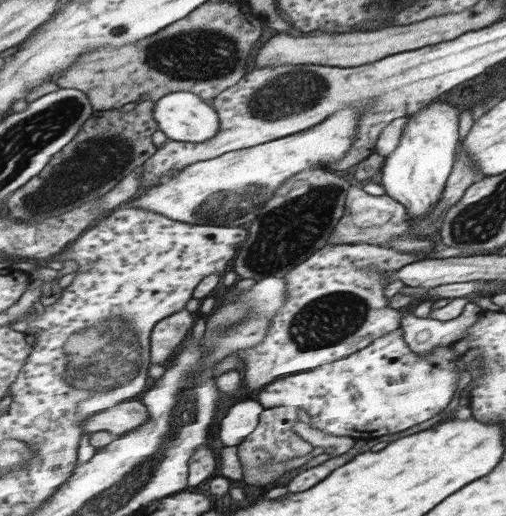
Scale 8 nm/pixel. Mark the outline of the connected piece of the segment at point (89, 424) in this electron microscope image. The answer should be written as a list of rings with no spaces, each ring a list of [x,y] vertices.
[[[129,400],[129,403],[119,403],[113,409],[105,409],[85,419],[84,431],[86,433],[105,431],[114,438],[120,438],[125,433],[135,432],[138,428],[145,426],[149,417],[151,414],[142,401]]]

